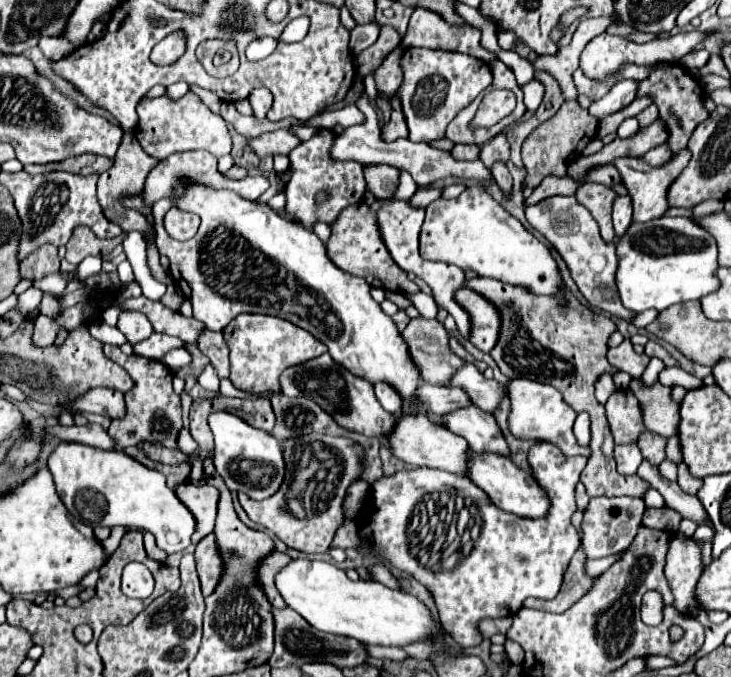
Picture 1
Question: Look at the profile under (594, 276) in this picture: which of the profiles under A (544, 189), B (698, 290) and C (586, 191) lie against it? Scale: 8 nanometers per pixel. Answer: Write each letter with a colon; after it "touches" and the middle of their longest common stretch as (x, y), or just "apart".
A: touches (549, 196)
B: touches (615, 285)
C: touches (592, 218)

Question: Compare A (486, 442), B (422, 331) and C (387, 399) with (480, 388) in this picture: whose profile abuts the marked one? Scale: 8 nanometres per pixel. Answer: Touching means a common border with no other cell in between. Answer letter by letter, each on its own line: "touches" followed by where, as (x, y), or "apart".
A: touches (481, 409)
B: touches (454, 372)
C: apart

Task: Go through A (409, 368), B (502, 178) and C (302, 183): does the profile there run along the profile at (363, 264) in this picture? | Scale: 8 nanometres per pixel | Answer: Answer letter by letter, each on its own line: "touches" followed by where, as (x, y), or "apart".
A: touches (344, 270)
B: apart
C: touches (342, 210)

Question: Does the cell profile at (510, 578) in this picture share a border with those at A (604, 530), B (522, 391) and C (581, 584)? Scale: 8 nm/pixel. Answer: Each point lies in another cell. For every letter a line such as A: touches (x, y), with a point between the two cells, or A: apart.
A: touches (579, 537)
B: touches (561, 450)
C: touches (560, 585)

